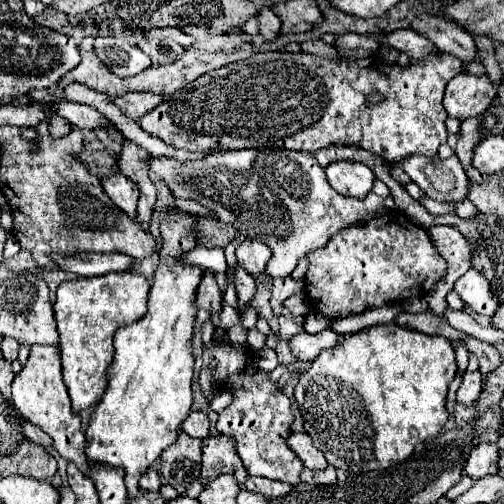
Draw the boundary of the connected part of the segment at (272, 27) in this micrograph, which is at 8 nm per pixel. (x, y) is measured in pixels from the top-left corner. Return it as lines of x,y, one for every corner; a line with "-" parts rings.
262,8
256,16
252,16
244,24
244,30
250,34
260,34
266,40
274,40
280,36
280,26
282,26
282,20
270,8

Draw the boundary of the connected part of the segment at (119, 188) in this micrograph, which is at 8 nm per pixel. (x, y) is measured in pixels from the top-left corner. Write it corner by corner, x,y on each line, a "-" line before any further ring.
116,174
116,176
110,176
110,178
104,178
102,180
102,186
106,190
106,194
110,196
110,200
120,208
124,210
130,218
136,216
136,204
138,204
138,186
122,176
122,174

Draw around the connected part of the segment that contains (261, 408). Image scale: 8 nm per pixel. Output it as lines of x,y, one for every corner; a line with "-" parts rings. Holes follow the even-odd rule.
212,344
204,346
202,352
202,372
200,388
208,402
212,402
218,390
230,390
232,402
218,414
216,428
220,434
229,435
236,440
236,452
242,458
250,476
264,476
270,480
280,480
296,486
304,470
302,460
288,446
288,436
292,434
290,424
294,422
290,398
270,380
270,372
258,368
256,358
248,350
236,350
234,346
-
210,358
218,364
212,370

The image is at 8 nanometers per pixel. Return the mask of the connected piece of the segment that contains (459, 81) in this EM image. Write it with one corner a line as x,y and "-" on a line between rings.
458,74
452,78
444,92
444,108
450,118
466,120
484,112
496,96
494,84
488,76
474,76
474,74

